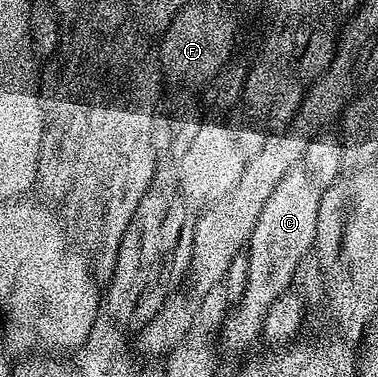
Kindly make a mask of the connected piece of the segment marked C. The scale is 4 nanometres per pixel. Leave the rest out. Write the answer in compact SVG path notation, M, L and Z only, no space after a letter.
M298 166L287 170L283 174L279 186L275 186L271 198L267 198L267 206L263 206L263 214L259 214L259 222L255 222L255 230L251 234L247 245L247 255L249 258L249 285L243 294L243 298L232 305L233 316L225 320L225 325L221 328L221 340L233 352L241 352L244 348L249 348L253 343L261 340L261 327L263 318L267 314L267 306L279 298L279 294L290 291L295 274L295 266L304 256L313 252L315 242L315 222L319 218L319 202L321 201L322 189L317 187L317 183L305 173L304 167Z

